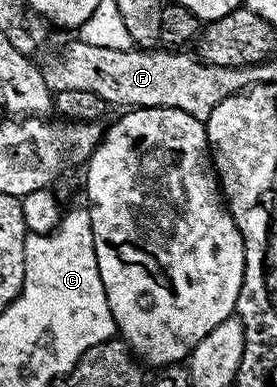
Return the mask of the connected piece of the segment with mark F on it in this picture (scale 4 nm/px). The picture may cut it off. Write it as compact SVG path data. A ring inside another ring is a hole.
M72 39L56 57L47 57L41 61L43 70L43 78L48 87L55 93L61 91L93 91L93 95L101 95L101 99L107 101L108 106L127 105L123 107L138 107L140 109L176 109L177 111L185 111L189 115L193 115L197 120L206 123L209 115L213 115L213 107L217 107L217 103L221 103L221 99L229 99L229 95L233 95L240 88L238 77L241 76L240 70L233 67L217 67L199 60L198 56L191 51L172 51L166 47L132 47L129 49L118 49L117 47L93 47L93 43L85 43L78 39Z

